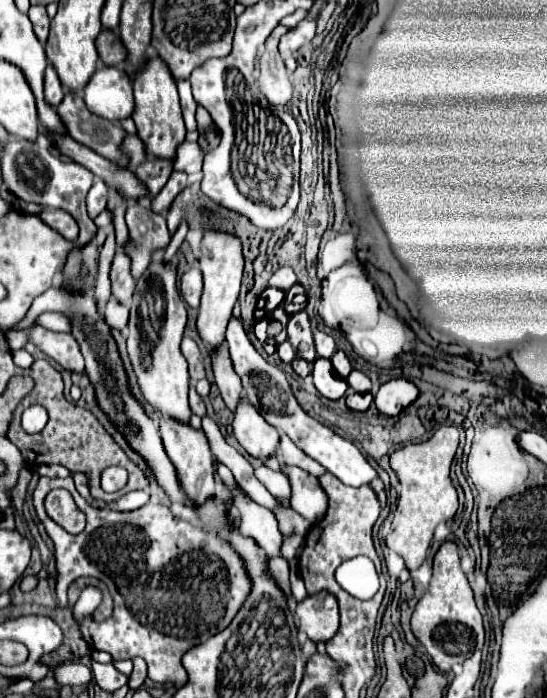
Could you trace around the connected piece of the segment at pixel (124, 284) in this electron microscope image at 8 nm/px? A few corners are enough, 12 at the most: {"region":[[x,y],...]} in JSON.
{"region":[[116,249],[110,279],[112,295],[130,303],[134,277],[130,255]]}

